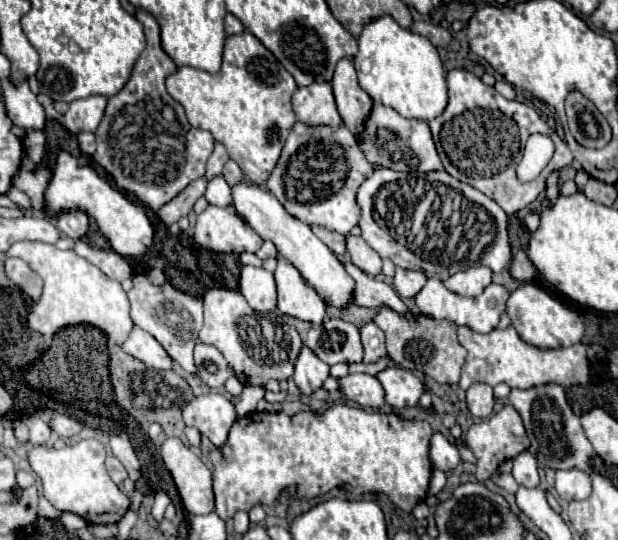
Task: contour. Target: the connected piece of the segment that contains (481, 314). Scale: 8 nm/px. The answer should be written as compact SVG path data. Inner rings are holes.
M427 279L421 293L417 293L417 297L413 297L413 299L415 299L415 305L419 307L419 311L433 319L447 319L447 321L453 321L455 325L465 325L477 333L489 333L499 325L499 317L505 311L505 303L509 299L509 291L503 285L491 283L477 297L461 297L459 293L445 289L445 285L439 279Z

